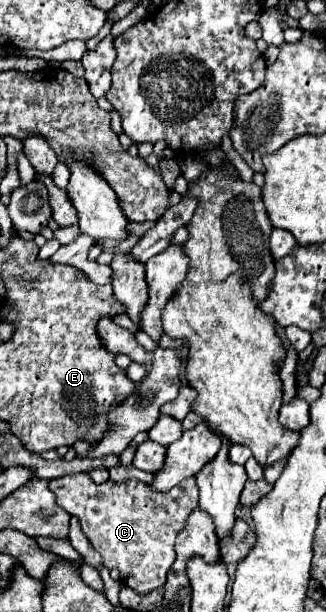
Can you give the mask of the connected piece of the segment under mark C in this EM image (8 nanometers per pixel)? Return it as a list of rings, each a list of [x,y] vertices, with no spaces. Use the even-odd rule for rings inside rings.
[[[86,473],[50,479],[48,485],[56,495],[56,505],[78,517],[84,535],[102,555],[102,565],[118,569],[124,585],[140,595],[164,585],[166,573],[176,561],[176,535],[184,529],[190,511],[198,507],[198,485],[194,477],[184,479],[166,493],[154,493],[146,483],[136,479],[96,485]]]

